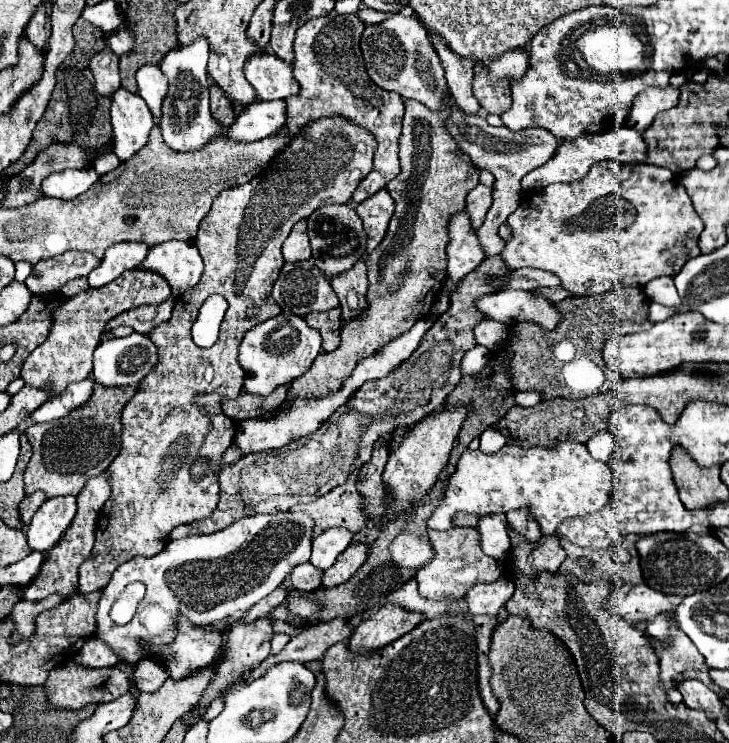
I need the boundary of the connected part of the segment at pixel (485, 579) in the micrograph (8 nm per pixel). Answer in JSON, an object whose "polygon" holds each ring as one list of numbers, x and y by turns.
{"polygon":[[454,527,454,529,442,531,442,533,428,531,428,535,430,535,430,543,432,543,436,555,430,563,420,567,418,573,414,575,422,597,438,599,438,601,444,597,450,597,452,601,458,601,476,583,492,583,492,581,500,579,502,571,498,569,496,559,490,559,488,555,484,555,482,549,478,547,478,533,474,531,474,527]]}

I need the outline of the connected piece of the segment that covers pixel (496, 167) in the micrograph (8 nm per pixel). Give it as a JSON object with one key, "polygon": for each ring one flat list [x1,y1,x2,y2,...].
{"polygon":[[456,107,452,109,452,115,448,119,448,129,454,135,456,143,462,147,464,153,470,155,474,165,480,169,488,169,494,173,496,183,492,191,492,207,486,213,486,219,480,229,476,229,480,247,484,249,486,257,494,257,502,251,502,237,498,235,498,227,506,221,510,213,516,211,520,203,520,179,548,163,560,145,564,143,562,137,556,137,544,127,534,127,534,129,520,129,520,131,510,131,506,127,492,127,486,123,484,117,472,117,472,115,462,115]]}

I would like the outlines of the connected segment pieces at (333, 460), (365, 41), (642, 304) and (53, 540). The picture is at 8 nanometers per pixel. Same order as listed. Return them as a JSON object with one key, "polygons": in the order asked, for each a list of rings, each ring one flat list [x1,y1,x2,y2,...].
{"polygons":[[[498,257,484,259,484,263,474,273,466,275,458,291,452,293,448,311,440,315,434,325,424,333,418,349,414,351,414,355,410,355,410,359,406,359,386,377,364,383,318,427,318,431,294,439,280,449,248,453,240,461,222,467,218,473,220,501,212,515,176,527,170,533,170,539,222,531,230,523,248,515,288,511,298,503,310,503,314,501,314,497,326,495,336,485,342,485,350,473,358,471,364,463,370,461,374,443,380,437,386,437,396,429,408,429,416,425,420,419,424,419,434,409,438,409,438,405,444,403,446,395,462,379,462,355,476,345,474,337,470,335,470,327,474,327,478,319,484,319,484,315,478,315,478,311,474,311,474,299,478,295,494,291,492,287,486,287,484,277,506,273,508,271,506,267,502,267,502,263,498,263]],[[394,13,388,15,382,23,366,25,360,39,360,49,364,55,366,71,378,87,396,91,402,99,416,99,430,109,440,109,442,97,448,91,444,71,426,29,414,15,408,17]],[[612,287,608,293,602,295,594,295,594,297,568,297,560,303,556,303,556,309,562,313,560,323,556,325,556,329,546,331,540,329,540,325,532,323,532,321,520,321,516,325,510,327,508,333,508,353,510,353,510,361,508,361,508,371,510,371,510,379,512,385,520,391,526,389,536,389,544,395,544,399,552,399,552,397,568,397,568,399,582,399,588,395,596,395,602,393,606,389,612,388,615,380,614,375,610,375,606,381,606,363,602,359,602,347,606,343,606,339,610,339,616,333,632,333,632,331,642,331,648,329,650,323,646,319,646,307,648,307,648,299,644,295,644,291,640,289,624,289,624,287]],[[70,495,44,501,44,505,36,511,26,533,30,539,30,547,34,547,34,551,40,553,54,547,62,537,62,533,68,529,74,515,76,515,76,499]]]}

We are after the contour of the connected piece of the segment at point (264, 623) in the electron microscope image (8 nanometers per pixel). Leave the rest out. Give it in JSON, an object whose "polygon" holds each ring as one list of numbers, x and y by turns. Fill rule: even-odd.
{"polygon":[[268,617,256,619,256,621,250,623,250,625,234,623,234,627,232,627,230,633,228,633,228,641,226,641,226,645,224,645,224,653,222,653,222,659,220,659,220,665,218,665,218,669,216,669,214,679,212,679,212,681,208,683,208,687,204,689,202,699,198,701,198,705,196,705,194,709,190,709,186,715,182,715,182,723,184,723,186,727,192,727,192,725,200,723,200,721,202,721,202,713,210,707,210,703,212,703,216,697,224,699,226,689,228,689,232,683,236,683,242,675,246,675,248,671,252,671,254,667,258,667,258,663,262,663,262,661,270,655,270,637,272,637,272,635,274,635,274,631,272,631,272,623,270,623]]}

